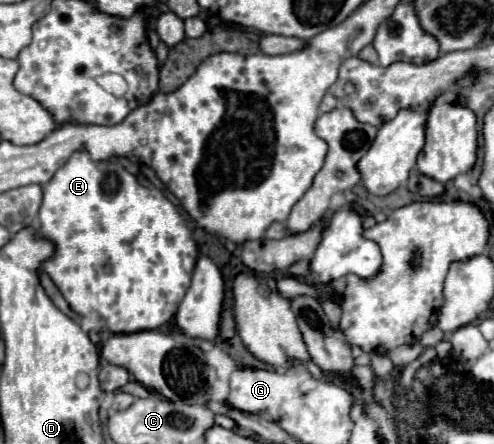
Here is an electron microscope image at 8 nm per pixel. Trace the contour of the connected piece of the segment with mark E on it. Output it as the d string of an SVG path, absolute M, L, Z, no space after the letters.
M74 152L44 188L38 218L38 232L56 244L56 254L44 262L44 272L82 318L114 334L126 334L156 330L176 314L190 288L198 246L178 208L158 188L144 188L116 160L94 162L86 152Z

